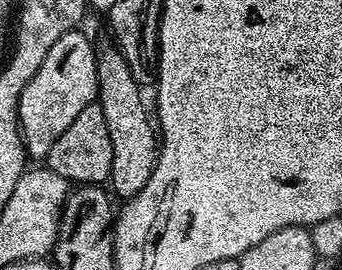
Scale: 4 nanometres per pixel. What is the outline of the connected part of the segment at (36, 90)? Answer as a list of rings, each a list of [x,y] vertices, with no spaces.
[[[80,30],[62,34],[46,53],[38,74],[30,78],[18,102],[20,130],[24,138],[24,151],[33,161],[43,161],[50,154],[50,146],[58,142],[58,134],[67,130],[70,122],[78,118],[81,110],[96,100],[98,74],[96,73],[96,48]]]

